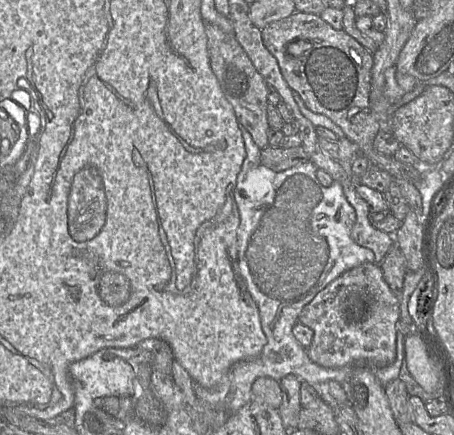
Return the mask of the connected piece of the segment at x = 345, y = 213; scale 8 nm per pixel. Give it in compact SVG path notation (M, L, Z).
M241 125L239 127L246 157L234 190L240 217L237 230L238 265L247 290L259 309L261 326L267 342L258 357L235 363L214 389L206 389L195 384L195 400L203 408L221 410L227 414L237 412L251 401L252 385L259 377L270 377L280 383L283 377L293 374L300 382L307 382L312 386L326 381L342 383L349 379L354 367L325 368L312 362L307 350L294 337L292 328L298 322L302 308L329 283L363 263L375 263L374 252L358 245L351 237L351 230L356 222L356 211L348 202L342 185L334 180L331 186L323 186L316 175L318 167L312 161L281 172L267 168L261 164L261 149L251 134Z

